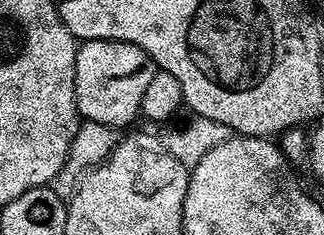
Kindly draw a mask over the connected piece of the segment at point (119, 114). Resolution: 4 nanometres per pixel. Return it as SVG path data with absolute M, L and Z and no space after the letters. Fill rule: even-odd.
M85 40L78 47L76 53L76 77L74 78L74 92L78 114L85 122L98 122L102 126L119 129L126 127L140 115L140 101L144 101L144 92L155 73L154 62L140 45L132 45L124 41L92 41Z

